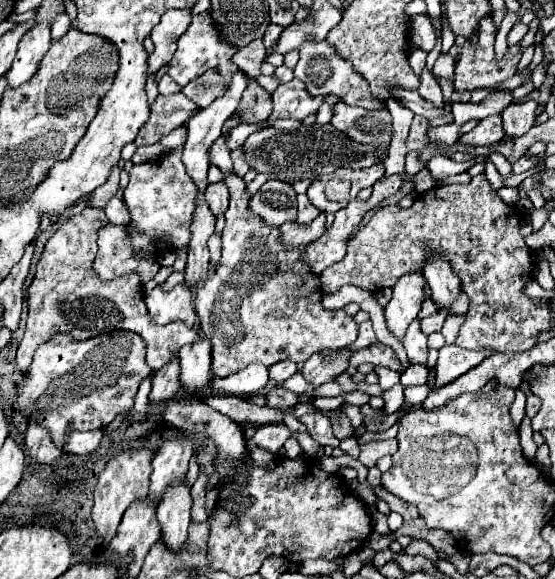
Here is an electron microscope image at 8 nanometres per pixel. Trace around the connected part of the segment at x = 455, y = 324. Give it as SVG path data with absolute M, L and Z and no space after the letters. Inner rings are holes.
M449 315L449 317L445 319L441 333L443 333L443 337L447 339L447 343L449 343L449 345L451 345L451 343L455 343L457 333L459 333L459 327L463 325L463 321L465 321L465 315Z

